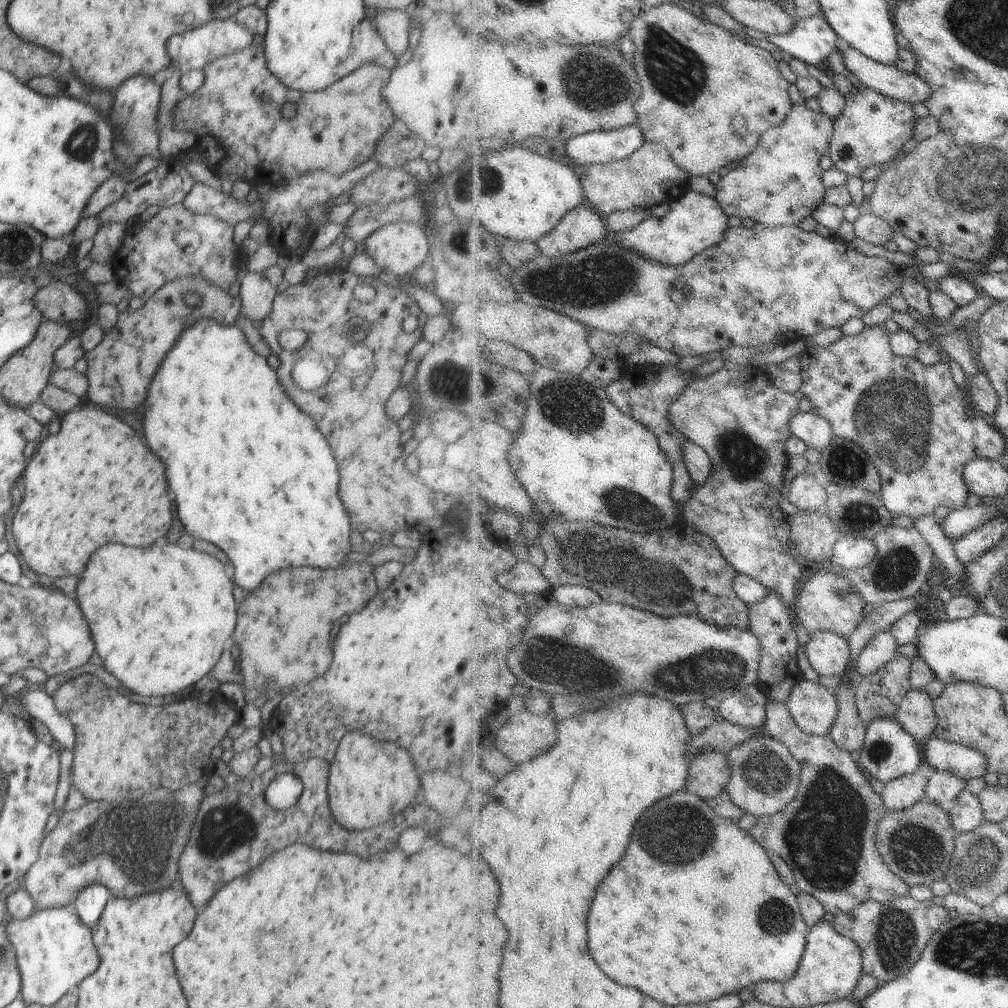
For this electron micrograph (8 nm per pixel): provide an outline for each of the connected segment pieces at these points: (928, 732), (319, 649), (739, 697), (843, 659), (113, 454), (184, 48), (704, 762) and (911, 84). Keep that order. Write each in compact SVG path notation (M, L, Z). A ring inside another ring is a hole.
M913 688L904 698L896 717L918 740L928 740L937 730L940 722L935 702L923 689Z
M374 557L363 567L352 570L318 570L318 568L286 568L270 574L266 582L250 592L238 608L238 624L234 630L234 644L240 650L240 672L244 678L243 686L247 690L257 690L264 694L269 688L278 691L284 687L302 686L328 671L332 662L332 626L338 624L344 616L350 616L374 598L379 592L374 580Z
M754 685L722 702L719 712L728 721L744 727L766 727L768 704L768 696L759 685Z
M833 631L818 632L806 646L806 654L820 676L842 676L852 664L851 638Z
M96 404L66 413L60 421L58 434L45 433L27 462L22 476L26 494L14 515L12 532L24 562L38 575L53 578L78 576L90 554L100 546L122 542L146 548L162 538L172 526L164 462L144 446L134 428L108 412L109 409Z
M234 18L212 20L202 27L190 29L184 34L178 34L178 36L172 36L168 40L168 54L172 58L172 66L182 73L195 69L201 70L206 68L206 64L210 64L212 60L221 59L222 56L230 56L234 52L251 46L253 35L244 26L238 24Z
M706 750L694 758L687 791L707 801L717 799L732 782L733 771L728 755Z
M851 45L844 48L847 73L856 74L863 85L912 104L924 103L932 96L928 80L920 78L918 74L904 72L901 67L880 64Z

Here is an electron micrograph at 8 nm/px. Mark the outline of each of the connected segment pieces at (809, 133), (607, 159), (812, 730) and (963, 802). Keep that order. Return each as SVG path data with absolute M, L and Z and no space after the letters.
M805 101L794 105L789 119L766 132L758 151L721 178L716 188L722 207L729 216L750 218L768 227L801 225L825 204L829 195L821 165L831 152L834 128L833 118L823 111L808 108Z
M636 123L614 131L591 132L567 142L568 155L580 164L612 164L628 160L646 144L644 130Z
M803 680L794 688L787 706L801 730L810 735L831 735L841 713L841 702L820 682Z
M968 790L963 791L949 807L949 816L953 820L956 836L975 830L985 820L979 796Z

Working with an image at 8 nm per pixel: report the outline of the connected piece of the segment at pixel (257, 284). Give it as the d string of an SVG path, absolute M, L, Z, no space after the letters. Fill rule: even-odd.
M245 271L241 276L241 314L251 321L263 321L270 316L276 298L276 286L272 285L264 273Z

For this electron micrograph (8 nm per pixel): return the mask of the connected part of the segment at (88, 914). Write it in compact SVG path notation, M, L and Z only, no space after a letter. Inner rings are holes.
M96 881L95 884L90 884L78 892L74 903L76 912L78 912L80 920L84 920L93 932L98 926L98 920L102 917L106 902L111 896L110 890L100 881Z

